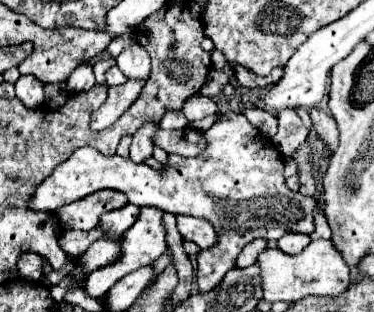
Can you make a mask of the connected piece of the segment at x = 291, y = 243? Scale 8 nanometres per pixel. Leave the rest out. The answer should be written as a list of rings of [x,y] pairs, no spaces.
[[[287,232],[281,240],[279,240],[279,248],[287,254],[299,254],[307,244],[311,242],[309,234],[295,234],[295,232]]]

